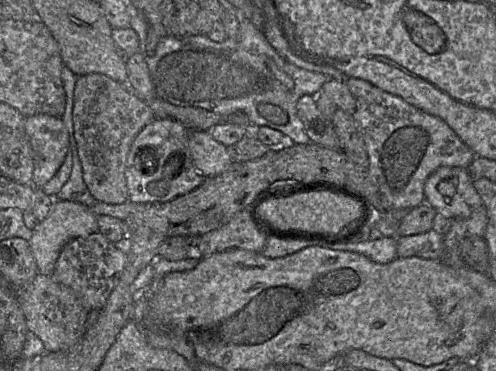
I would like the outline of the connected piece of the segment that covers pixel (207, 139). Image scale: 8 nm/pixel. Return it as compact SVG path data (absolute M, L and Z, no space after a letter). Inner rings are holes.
M191 131L189 149L196 169L205 178L223 173L233 163L227 147L216 141L209 131Z

